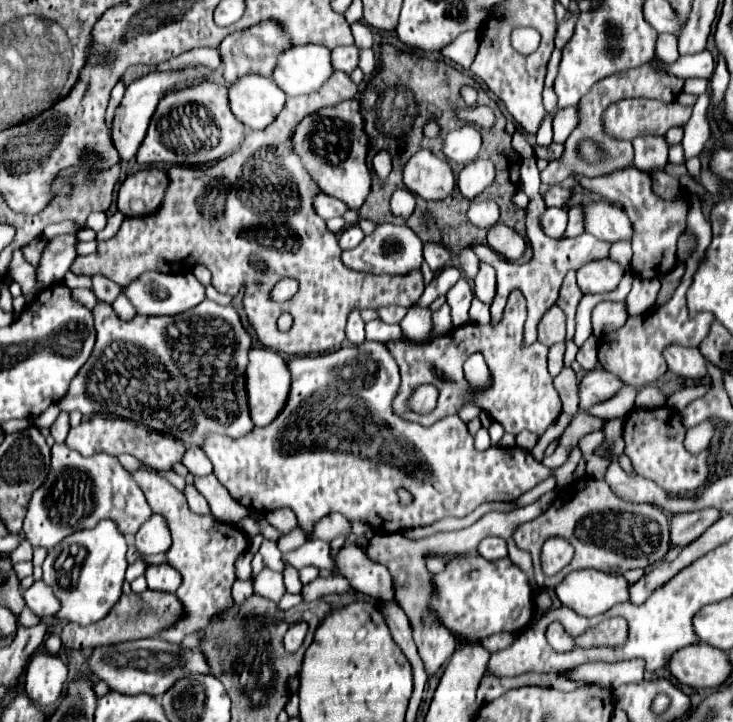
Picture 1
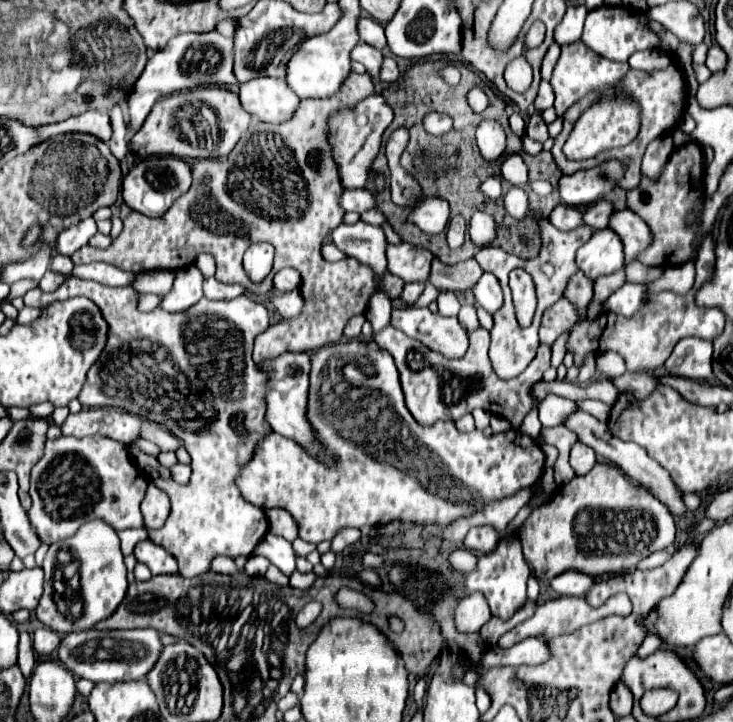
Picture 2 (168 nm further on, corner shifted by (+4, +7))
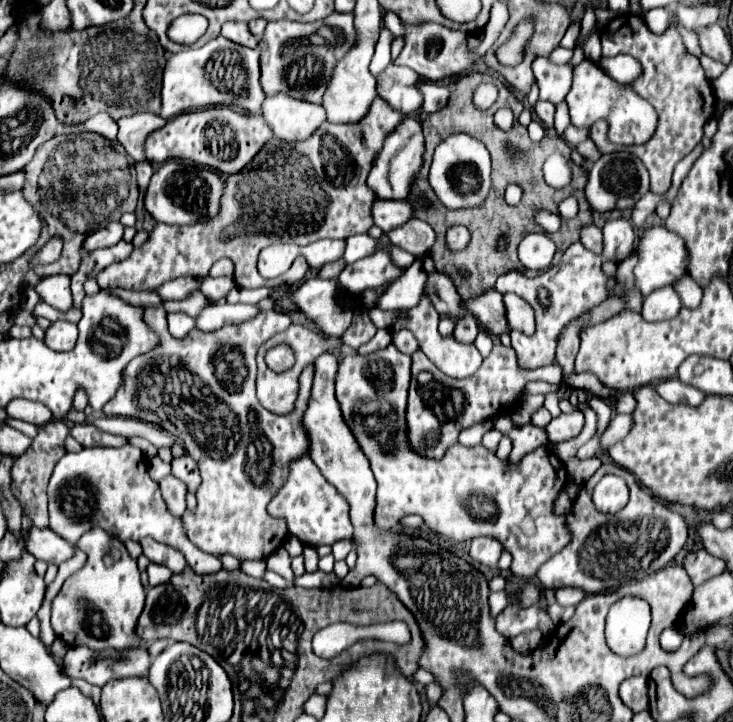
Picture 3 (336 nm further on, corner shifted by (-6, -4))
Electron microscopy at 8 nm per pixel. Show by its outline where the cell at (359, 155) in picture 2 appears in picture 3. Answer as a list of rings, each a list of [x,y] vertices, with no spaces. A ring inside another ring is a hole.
[[[406,116],[394,132],[388,134],[388,140],[384,140],[382,150],[376,154],[372,170],[368,174],[368,186],[376,194],[376,198],[386,198],[386,200],[404,200],[410,192],[414,174],[422,166],[422,154],[424,154],[424,136],[422,136],[422,126],[418,118]]]

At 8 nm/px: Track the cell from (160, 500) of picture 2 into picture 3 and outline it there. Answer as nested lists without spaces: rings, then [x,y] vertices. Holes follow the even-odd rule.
[[[168,476],[160,482],[160,490],[168,512],[172,516],[182,516],[186,510],[186,486],[174,476]]]

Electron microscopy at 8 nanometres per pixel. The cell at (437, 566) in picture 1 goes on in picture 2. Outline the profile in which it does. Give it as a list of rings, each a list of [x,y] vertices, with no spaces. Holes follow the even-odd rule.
[[[464,547],[455,550],[449,556],[450,567],[461,572],[472,572],[476,568],[477,557]]]

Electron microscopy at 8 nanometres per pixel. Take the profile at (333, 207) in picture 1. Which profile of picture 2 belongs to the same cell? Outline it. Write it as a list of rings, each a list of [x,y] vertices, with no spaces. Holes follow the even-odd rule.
[[[346,189],[340,197],[340,205],[346,211],[364,213],[368,209],[376,209],[376,195],[370,189]]]

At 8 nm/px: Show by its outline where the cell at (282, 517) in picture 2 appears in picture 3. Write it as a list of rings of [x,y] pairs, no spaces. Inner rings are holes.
[[[288,534],[286,540],[284,540],[284,548],[288,550],[288,554],[294,558],[294,556],[300,556],[304,552],[304,546],[300,544],[300,540],[296,540],[296,536]]]

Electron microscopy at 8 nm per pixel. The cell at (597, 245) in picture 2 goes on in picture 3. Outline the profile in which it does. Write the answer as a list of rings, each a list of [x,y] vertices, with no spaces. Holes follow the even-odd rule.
[[[618,218],[618,220],[608,220],[602,228],[604,232],[604,260],[620,264],[626,258],[634,254],[636,246],[636,232],[630,220]]]

